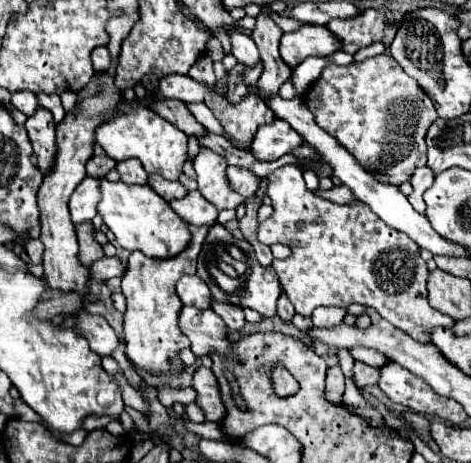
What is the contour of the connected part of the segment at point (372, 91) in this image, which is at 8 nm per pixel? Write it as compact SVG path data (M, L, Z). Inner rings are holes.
M379 54L363 62L351 62L349 66L327 64L319 80L309 86L303 98L307 108L313 112L317 126L329 132L343 148L347 148L347 152L355 156L357 162L375 176L375 180L399 186L413 176L415 168L427 164L425 134L429 130L429 124L437 120L437 112L429 96L425 96L425 92L419 88L417 80L407 76L403 68L393 60L393 56Z

